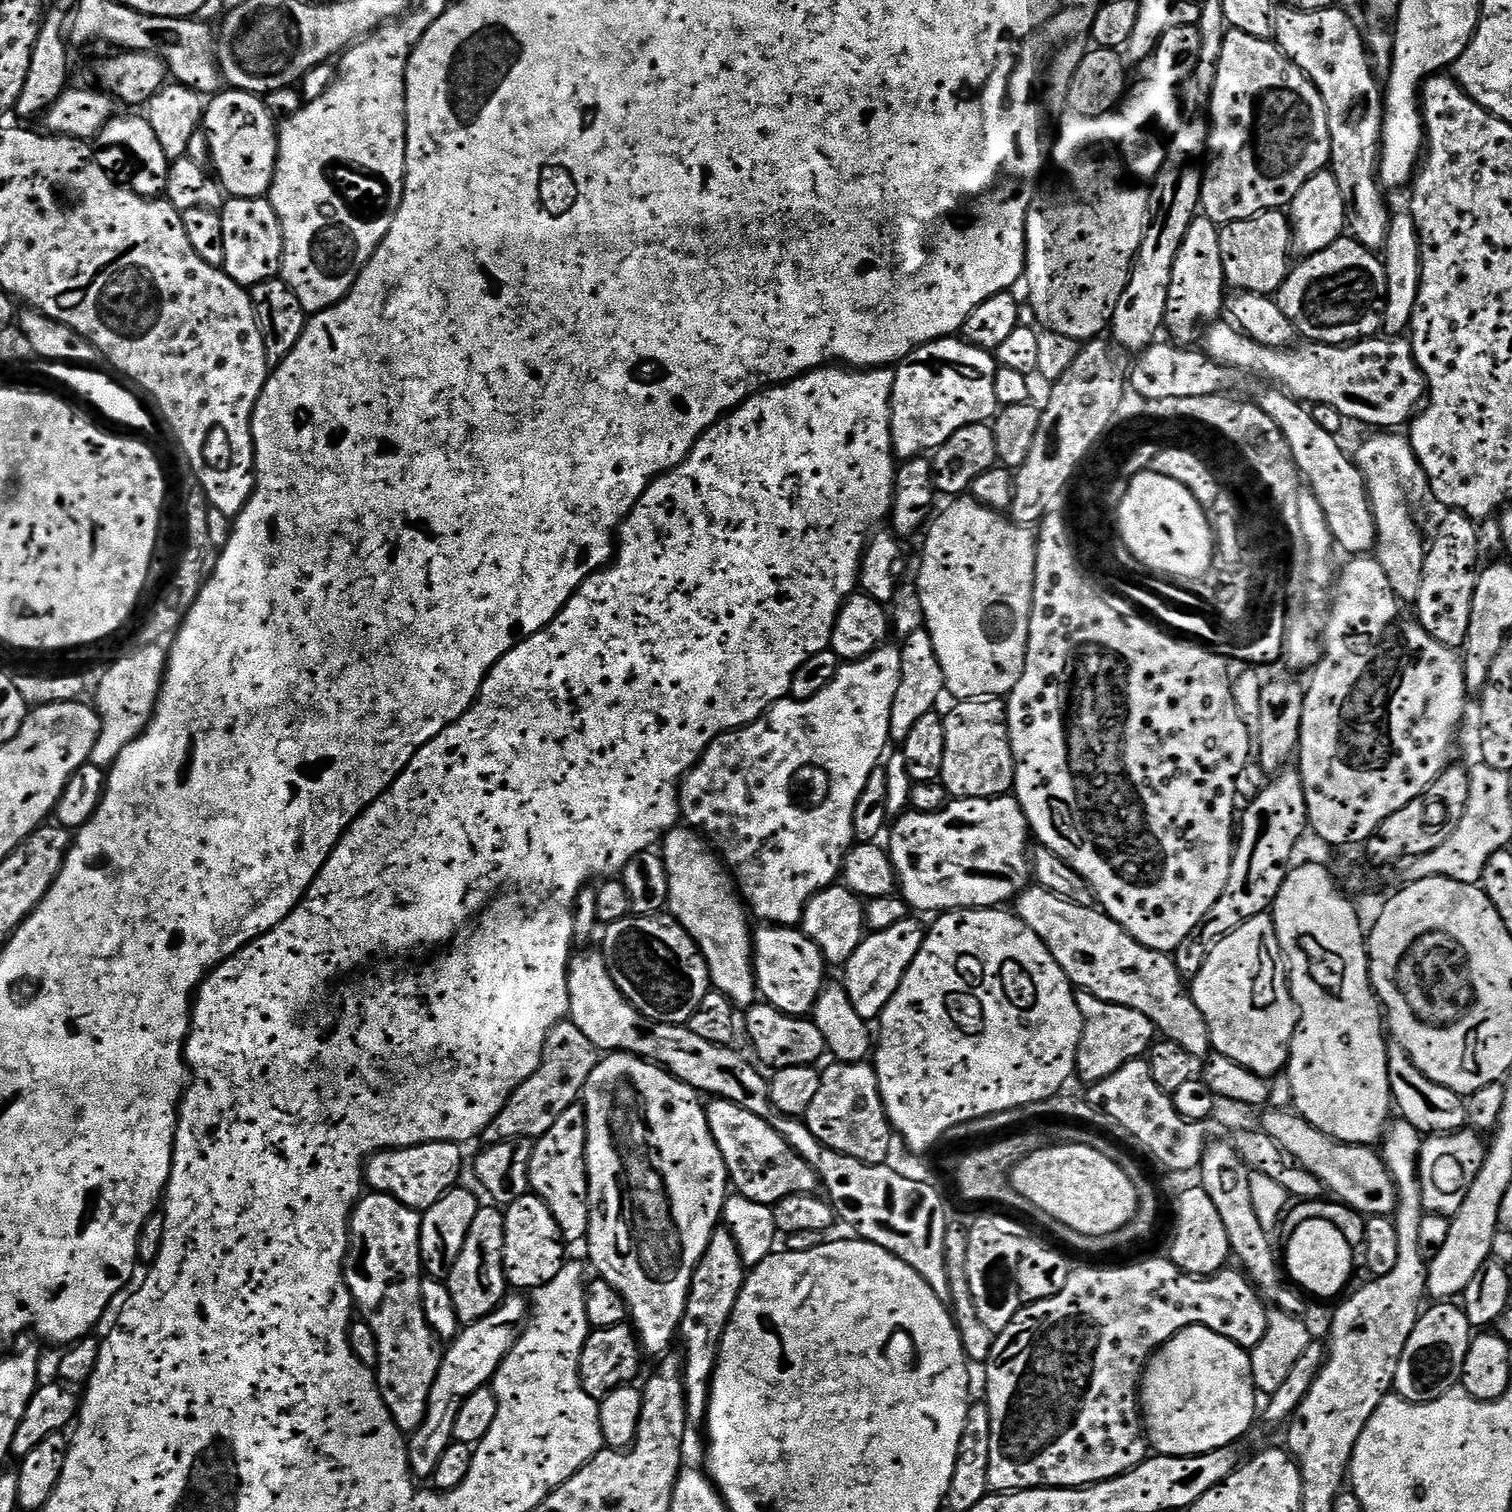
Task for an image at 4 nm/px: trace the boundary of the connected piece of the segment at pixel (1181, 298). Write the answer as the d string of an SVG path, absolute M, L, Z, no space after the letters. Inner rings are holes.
M1197 214L1193 216L1190 222L1190 228L1186 230L1186 236L1182 238L1182 244L1178 246L1178 254L1174 257L1174 274L1170 274L1170 298L1166 298L1166 310L1168 313L1164 316L1164 328L1166 332L1169 332L1171 339L1176 342L1184 342L1182 340L1188 340L1196 332L1196 327L1207 326L1213 322L1221 319L1222 313L1226 308L1226 281L1224 278L1224 267L1222 266L1222 246L1220 245L1220 228L1211 220L1206 218L1203 214Z

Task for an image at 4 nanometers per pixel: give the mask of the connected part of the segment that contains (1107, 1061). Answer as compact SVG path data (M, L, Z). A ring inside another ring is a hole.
M1077 991L1076 1001L1084 1019L1082 1038L1076 1051L1076 1072L1085 1080L1085 1085L1096 1084L1126 1062L1141 1059L1152 1047L1157 1030L1146 1014L1138 1014L1138 1010L1100 1000L1089 992Z

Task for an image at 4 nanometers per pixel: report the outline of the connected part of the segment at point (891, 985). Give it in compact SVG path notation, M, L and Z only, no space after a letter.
M909 918L898 922L898 926L890 926L890 930L865 935L858 950L854 950L843 969L842 983L848 991L850 1002L854 1002L854 1010L858 1010L861 1021L872 1022L880 1017L894 990L898 990L910 962L914 962L924 941L925 931L925 925L920 925L915 918Z

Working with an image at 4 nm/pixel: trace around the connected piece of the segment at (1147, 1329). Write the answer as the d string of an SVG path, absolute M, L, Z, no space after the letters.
M1167 1258L1161 1260L1140 1260L1137 1264L1124 1264L1121 1268L1076 1268L1073 1267L1066 1278L1066 1286L1045 1300L1027 1304L1002 1331L995 1333L992 1349L984 1371L984 1392L988 1406L988 1425L990 1426L990 1462L988 1463L988 1486L993 1493L1007 1494L1021 1492L1031 1488L1087 1488L1089 1484L1101 1484L1107 1480L1118 1478L1130 1470L1134 1470L1146 1459L1150 1445L1146 1439L1142 1423L1142 1409L1138 1399L1140 1378L1144 1374L1144 1365L1148 1363L1152 1353L1161 1348L1174 1334L1184 1328L1202 1326L1214 1330L1214 1334L1222 1334L1222 1338L1230 1338L1239 1348L1251 1350L1262 1342L1262 1334L1268 1325L1268 1313L1261 1293L1257 1291L1251 1280L1243 1271L1225 1270L1212 1276L1191 1276L1180 1272Z

